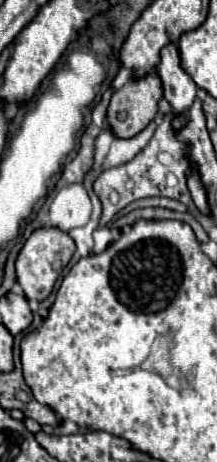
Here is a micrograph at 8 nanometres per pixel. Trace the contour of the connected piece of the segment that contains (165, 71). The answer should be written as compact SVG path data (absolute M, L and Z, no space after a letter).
M175 42L167 44L161 50L161 62L157 66L157 72L163 82L163 96L171 102L171 110L177 114L175 128L183 126L183 112L193 104L197 86L191 80L191 76L181 66L179 48Z

